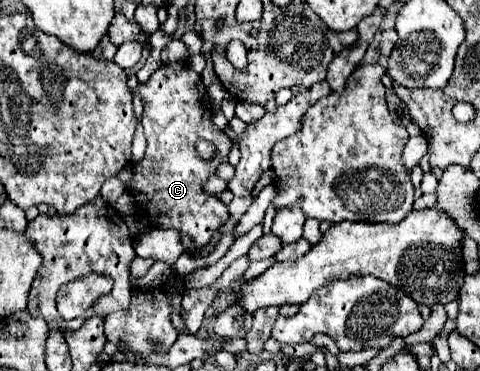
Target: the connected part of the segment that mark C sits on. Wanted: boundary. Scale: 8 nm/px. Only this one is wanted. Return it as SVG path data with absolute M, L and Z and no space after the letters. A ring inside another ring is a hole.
M175 61L173 65L159 67L149 77L149 81L139 83L133 89L133 95L141 97L145 103L141 125L145 127L147 151L143 159L133 165L131 183L127 189L127 193L135 201L135 213L125 215L123 219L129 229L141 233L137 225L137 213L143 213L149 221L147 227L173 227L189 235L193 247L199 249L209 243L213 231L225 225L229 217L227 205L223 205L219 197L211 199L203 195L203 183L209 175L215 173L219 163L227 161L231 143L227 135L213 125L213 111L207 87L203 85L201 75L191 69L189 61ZM199 139L215 145L217 155L211 161L203 159L197 153L195 143Z

